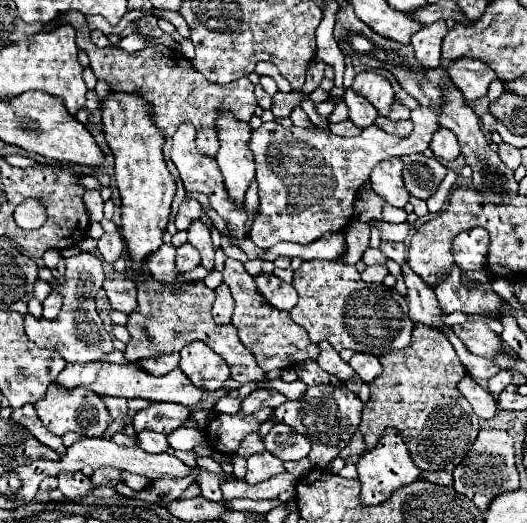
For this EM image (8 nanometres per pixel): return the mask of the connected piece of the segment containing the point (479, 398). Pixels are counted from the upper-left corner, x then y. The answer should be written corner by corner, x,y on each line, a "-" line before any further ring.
465,375
461,379
461,383
457,383
457,389
471,403
471,407
473,407
477,417
491,419
497,413
495,397
487,389
483,389
481,385
477,385
469,375

